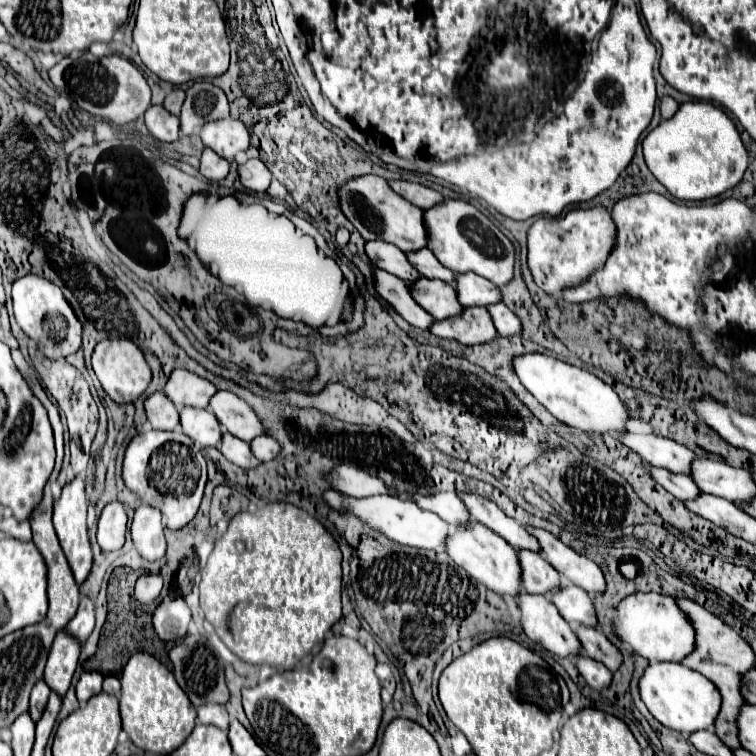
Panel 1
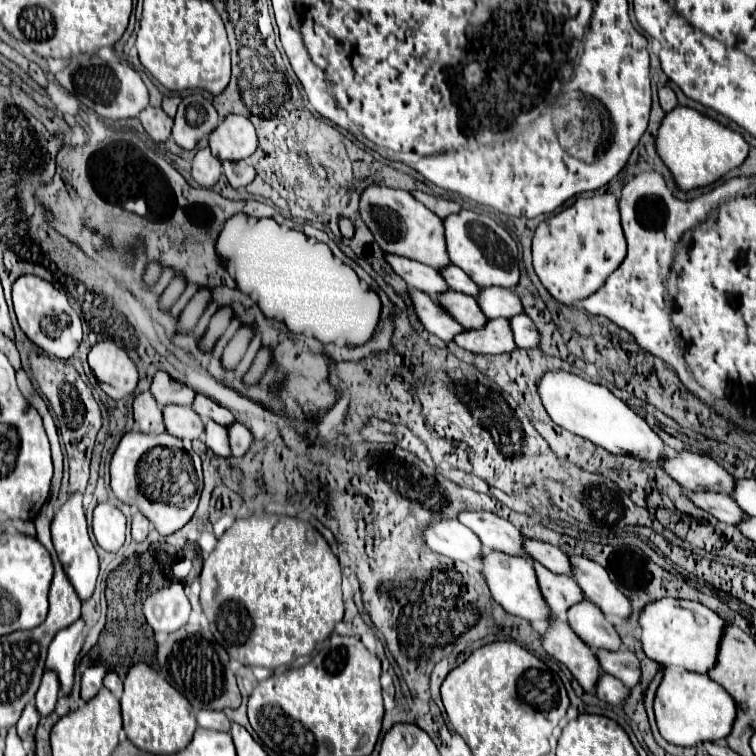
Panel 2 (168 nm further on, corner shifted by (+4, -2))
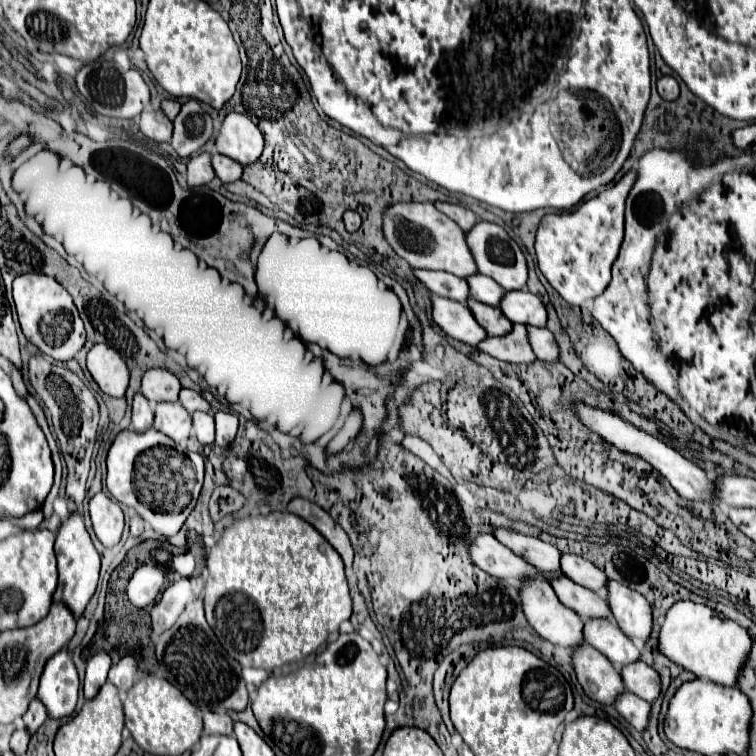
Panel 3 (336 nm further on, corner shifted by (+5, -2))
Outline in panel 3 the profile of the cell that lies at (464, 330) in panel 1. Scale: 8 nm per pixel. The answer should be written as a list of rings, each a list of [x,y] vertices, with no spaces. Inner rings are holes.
[[[513,324],[513,332],[509,332],[509,336],[487,336],[485,340],[481,340],[481,344],[477,344],[477,350],[511,364],[529,364],[535,360],[523,324]]]

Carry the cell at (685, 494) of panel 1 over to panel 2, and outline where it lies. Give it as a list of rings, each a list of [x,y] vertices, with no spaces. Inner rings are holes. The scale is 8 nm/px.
[[[690,492],[690,500],[694,500],[694,504],[698,504],[702,510],[710,512],[712,516],[716,516],[726,524],[736,526],[748,518],[748,514],[730,496],[710,496],[700,492]]]

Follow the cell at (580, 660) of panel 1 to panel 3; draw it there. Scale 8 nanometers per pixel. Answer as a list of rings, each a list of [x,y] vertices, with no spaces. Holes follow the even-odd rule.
[[[623,692],[615,700],[615,708],[635,730],[639,730],[639,732],[645,730],[647,720],[649,720],[649,710],[651,710],[649,702],[641,700],[639,696],[635,696],[631,692]]]

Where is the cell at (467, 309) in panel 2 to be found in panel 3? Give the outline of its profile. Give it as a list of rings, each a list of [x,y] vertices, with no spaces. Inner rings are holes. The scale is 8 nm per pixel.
[[[469,298],[465,304],[469,304],[471,312],[473,312],[473,318],[479,320],[479,324],[485,328],[485,332],[489,336],[503,336],[507,332],[511,332],[511,322],[501,314],[499,308],[493,308],[493,306],[485,306],[473,298]]]

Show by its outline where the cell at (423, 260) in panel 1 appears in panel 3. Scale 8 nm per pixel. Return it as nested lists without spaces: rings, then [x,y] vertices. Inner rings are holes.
[[[473,274],[473,276],[465,278],[465,280],[469,284],[469,294],[477,302],[483,302],[483,304],[489,304],[489,306],[499,306],[499,300],[503,298],[505,290],[499,284],[495,284],[489,276]]]

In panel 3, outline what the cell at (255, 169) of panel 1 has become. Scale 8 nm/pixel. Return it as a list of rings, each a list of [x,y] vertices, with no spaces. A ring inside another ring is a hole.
[[[215,154],[213,160],[211,160],[211,164],[213,164],[215,174],[217,174],[225,184],[237,182],[237,180],[241,178],[241,174],[243,174],[243,166],[241,166],[241,164],[237,164],[235,160],[225,158],[225,156],[221,156],[221,154]]]

